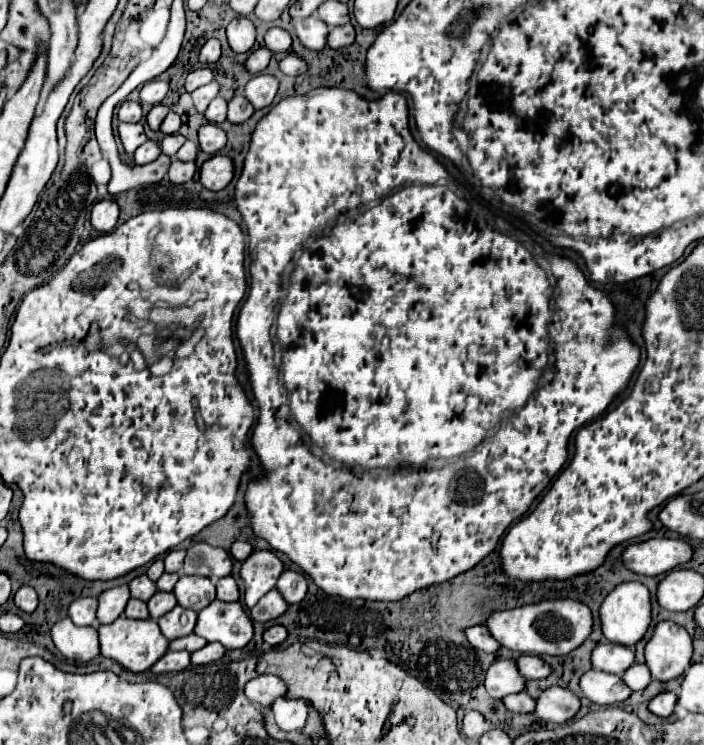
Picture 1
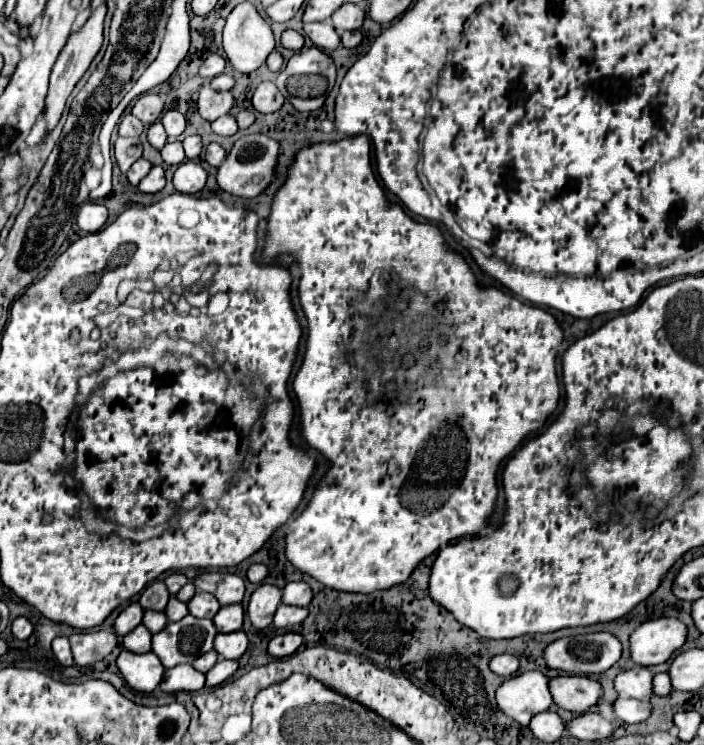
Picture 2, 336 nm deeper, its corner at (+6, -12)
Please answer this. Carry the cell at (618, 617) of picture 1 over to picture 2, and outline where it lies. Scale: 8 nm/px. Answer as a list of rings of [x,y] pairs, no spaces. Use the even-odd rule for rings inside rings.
[[[678,618],[648,620],[630,636],[630,656],[636,664],[664,664],[686,642],[686,624]]]

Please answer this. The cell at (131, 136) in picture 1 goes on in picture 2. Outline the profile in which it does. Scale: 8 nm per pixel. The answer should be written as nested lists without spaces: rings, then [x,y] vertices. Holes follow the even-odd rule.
[[[118,138],[114,144],[114,158],[122,172],[128,172],[128,168],[142,156],[142,144],[138,138]]]

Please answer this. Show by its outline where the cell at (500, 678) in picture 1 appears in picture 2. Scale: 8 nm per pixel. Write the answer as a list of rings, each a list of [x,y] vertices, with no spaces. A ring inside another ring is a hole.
[[[532,670],[508,678],[498,688],[496,702],[506,716],[514,718],[522,726],[528,726],[532,716],[548,710],[554,698],[548,690],[548,678],[542,672]]]

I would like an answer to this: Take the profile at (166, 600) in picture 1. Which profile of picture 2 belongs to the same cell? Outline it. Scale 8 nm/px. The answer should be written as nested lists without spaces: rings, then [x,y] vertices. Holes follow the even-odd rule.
[[[172,596],[164,612],[166,612],[166,616],[168,616],[170,622],[178,622],[178,620],[182,620],[188,614],[188,606],[184,602],[180,602],[176,596]]]

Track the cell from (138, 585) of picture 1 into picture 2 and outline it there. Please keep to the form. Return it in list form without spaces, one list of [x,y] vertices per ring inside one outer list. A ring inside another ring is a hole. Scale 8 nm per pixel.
[[[146,610],[146,612],[144,612],[144,620],[142,620],[142,624],[144,624],[152,634],[156,634],[156,632],[162,632],[162,630],[166,628],[168,618],[166,618],[166,614],[164,614],[164,612]]]

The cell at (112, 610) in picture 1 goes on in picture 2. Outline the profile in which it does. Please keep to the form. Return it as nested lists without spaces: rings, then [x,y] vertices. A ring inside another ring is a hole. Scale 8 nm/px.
[[[138,602],[130,604],[124,612],[120,612],[120,616],[114,622],[116,634],[118,636],[126,636],[128,632],[132,632],[142,622],[142,616],[144,616],[144,608]]]

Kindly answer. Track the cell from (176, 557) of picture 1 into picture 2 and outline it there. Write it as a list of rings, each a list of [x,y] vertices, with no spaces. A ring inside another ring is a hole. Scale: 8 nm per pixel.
[[[174,572],[174,574],[170,574],[170,576],[164,580],[164,584],[166,584],[166,588],[168,588],[168,592],[170,592],[172,596],[176,596],[178,590],[180,590],[186,582],[188,582],[188,578],[186,578],[184,574],[180,574],[180,572]]]

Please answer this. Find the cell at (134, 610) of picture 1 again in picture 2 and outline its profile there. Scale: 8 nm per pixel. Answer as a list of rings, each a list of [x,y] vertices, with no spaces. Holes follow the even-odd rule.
[[[140,624],[138,628],[134,628],[134,632],[130,632],[130,634],[124,636],[124,648],[130,650],[130,652],[134,652],[134,654],[144,654],[144,652],[152,650],[150,640],[152,640],[152,634],[148,632],[146,626]]]

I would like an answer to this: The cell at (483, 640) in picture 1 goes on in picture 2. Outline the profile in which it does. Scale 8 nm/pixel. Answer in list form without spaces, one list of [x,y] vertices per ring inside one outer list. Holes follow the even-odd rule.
[[[500,654],[500,656],[494,656],[494,660],[490,660],[490,670],[496,672],[498,676],[514,676],[520,668],[520,662],[516,656],[512,654]]]

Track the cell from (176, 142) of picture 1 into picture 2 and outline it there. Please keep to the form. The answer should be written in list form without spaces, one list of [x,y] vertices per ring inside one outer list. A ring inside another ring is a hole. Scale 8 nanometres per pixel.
[[[170,140],[164,148],[162,148],[162,160],[166,164],[182,164],[186,160],[184,150],[182,150],[182,142],[180,140]]]

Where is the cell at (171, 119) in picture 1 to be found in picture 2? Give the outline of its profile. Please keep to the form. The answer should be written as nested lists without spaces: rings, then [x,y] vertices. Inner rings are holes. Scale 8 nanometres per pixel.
[[[168,110],[168,112],[164,112],[164,116],[160,118],[160,122],[164,124],[166,134],[168,134],[170,140],[178,138],[178,136],[184,132],[184,128],[186,128],[186,120],[184,120],[184,116],[182,116],[178,110]]]

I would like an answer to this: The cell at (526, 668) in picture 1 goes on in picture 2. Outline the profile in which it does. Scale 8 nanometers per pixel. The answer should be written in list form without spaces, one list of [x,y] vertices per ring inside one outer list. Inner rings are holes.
[[[560,676],[550,680],[554,702],[574,714],[584,714],[596,706],[602,696],[602,684],[588,676]]]

